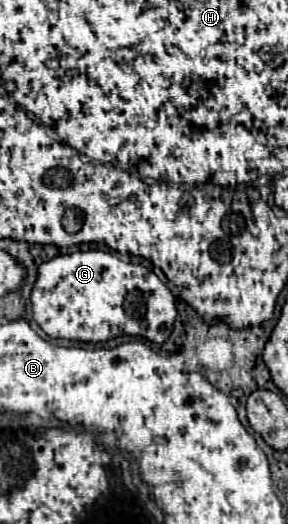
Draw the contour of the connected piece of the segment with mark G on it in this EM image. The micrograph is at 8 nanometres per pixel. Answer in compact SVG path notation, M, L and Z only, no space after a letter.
M89 250L75 252L69 256L55 256L39 266L39 276L31 292L31 310L33 320L49 338L79 340L79 342L107 342L117 336L141 336L149 342L163 344L173 330L177 316L175 298L171 290L155 276L153 270L119 260L111 252Z

